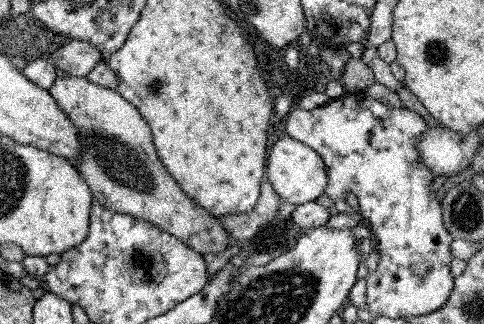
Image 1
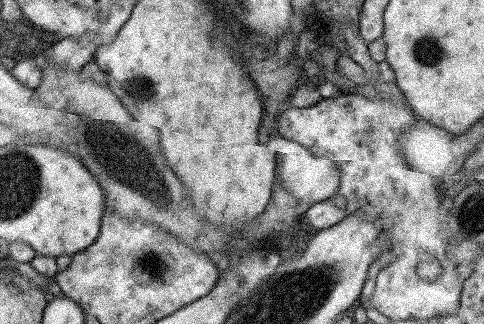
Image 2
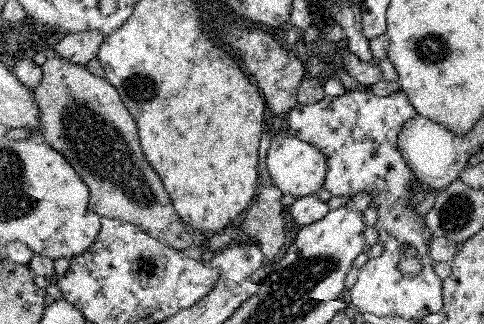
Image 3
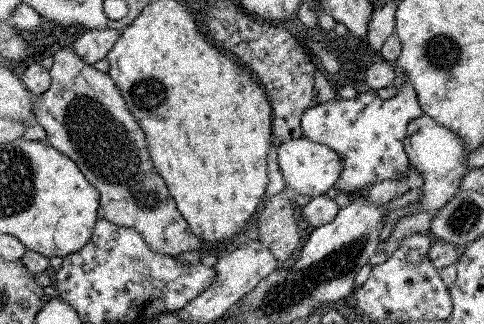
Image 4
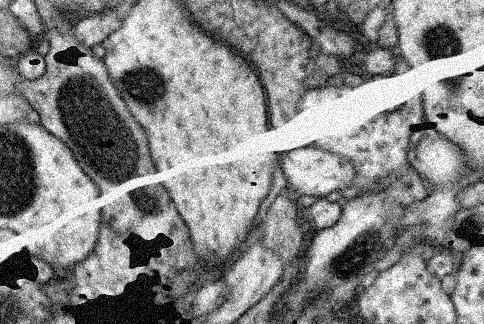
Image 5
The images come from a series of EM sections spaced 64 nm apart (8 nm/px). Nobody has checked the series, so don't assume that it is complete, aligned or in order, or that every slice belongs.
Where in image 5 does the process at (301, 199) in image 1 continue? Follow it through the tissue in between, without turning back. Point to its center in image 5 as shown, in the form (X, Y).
(313, 171)

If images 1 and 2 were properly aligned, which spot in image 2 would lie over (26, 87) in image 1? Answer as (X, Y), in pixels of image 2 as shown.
(16, 86)

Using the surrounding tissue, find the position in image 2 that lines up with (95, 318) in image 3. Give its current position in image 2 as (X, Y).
(97, 316)

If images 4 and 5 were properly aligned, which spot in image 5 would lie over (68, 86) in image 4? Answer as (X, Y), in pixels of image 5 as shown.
(63, 72)

